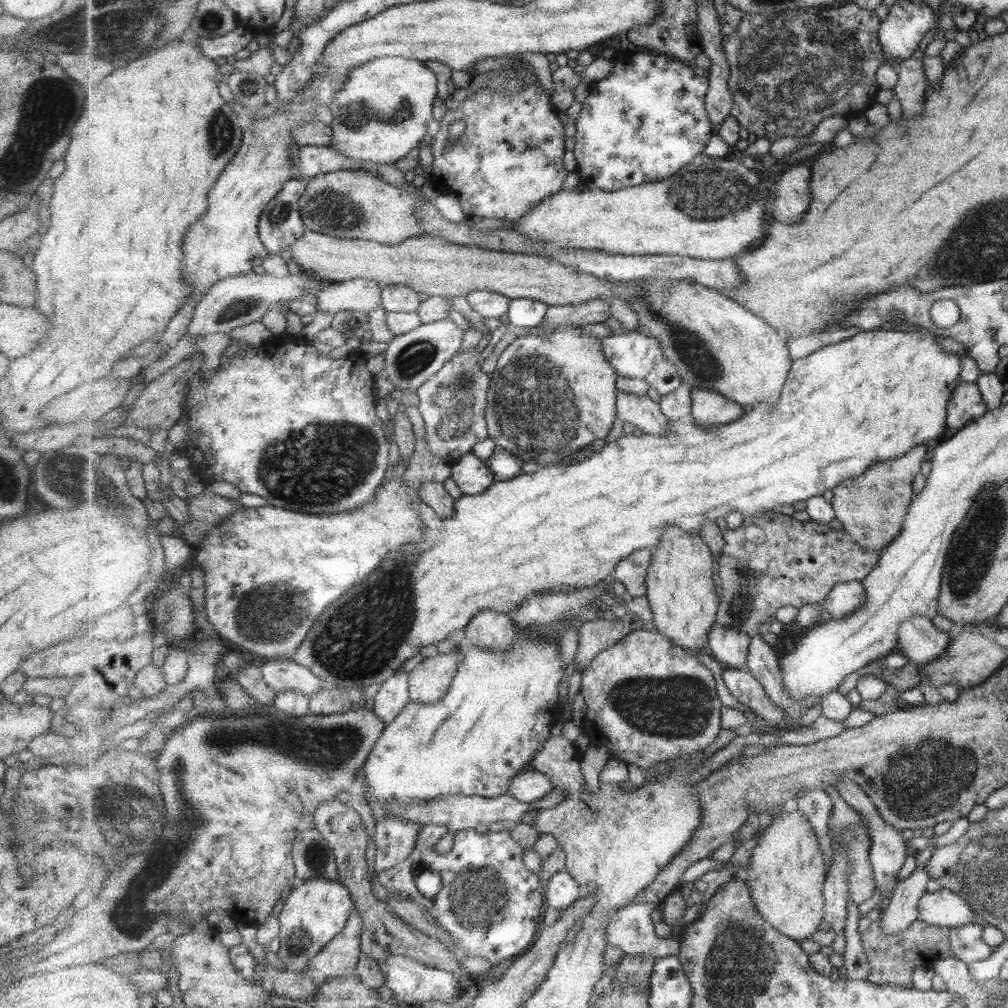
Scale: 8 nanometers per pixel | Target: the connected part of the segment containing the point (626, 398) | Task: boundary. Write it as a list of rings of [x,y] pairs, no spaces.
[[[623,390],[618,391],[618,418],[649,434],[666,434],[671,421],[663,414],[660,401]]]

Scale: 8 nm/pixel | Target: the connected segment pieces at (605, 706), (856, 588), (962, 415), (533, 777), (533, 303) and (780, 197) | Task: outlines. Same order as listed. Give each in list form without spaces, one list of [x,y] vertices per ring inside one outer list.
[[[657,630],[630,632],[602,650],[582,674],[580,692],[587,706],[582,729],[587,730],[585,734],[591,736],[591,742],[597,744],[599,738],[599,746],[608,748],[615,758],[641,769],[654,768],[660,762],[696,754],[711,746],[721,734],[724,706],[717,696],[713,672],[701,664],[694,654],[677,646]]]
[[[861,581],[845,582],[836,585],[821,604],[832,619],[841,620],[853,615],[863,605],[866,597],[867,592]]]
[[[958,381],[950,392],[945,410],[944,423],[947,428],[958,430],[969,421],[979,418],[986,408],[974,382]]]
[[[530,767],[514,776],[510,784],[510,794],[526,803],[545,798],[553,789],[554,784],[546,774]]]
[[[512,299],[507,314],[509,323],[521,328],[535,328],[545,324],[546,314],[550,306],[537,299]]]
[[[791,164],[777,176],[772,188],[773,218],[787,224],[799,222],[811,202],[811,170],[805,165]]]

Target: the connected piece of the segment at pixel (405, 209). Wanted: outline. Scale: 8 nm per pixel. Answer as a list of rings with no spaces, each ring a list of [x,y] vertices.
[[[343,169],[309,179],[300,210],[309,230],[339,238],[399,244],[407,238],[429,233],[418,220],[417,191],[413,185],[404,189],[363,169]]]

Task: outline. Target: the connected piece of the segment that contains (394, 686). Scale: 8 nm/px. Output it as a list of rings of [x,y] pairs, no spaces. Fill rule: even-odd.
[[[402,669],[382,684],[374,698],[374,713],[387,723],[393,722],[397,715],[411,702],[410,674]]]

